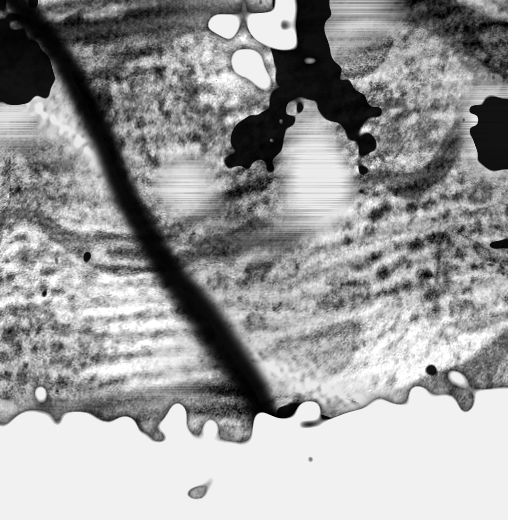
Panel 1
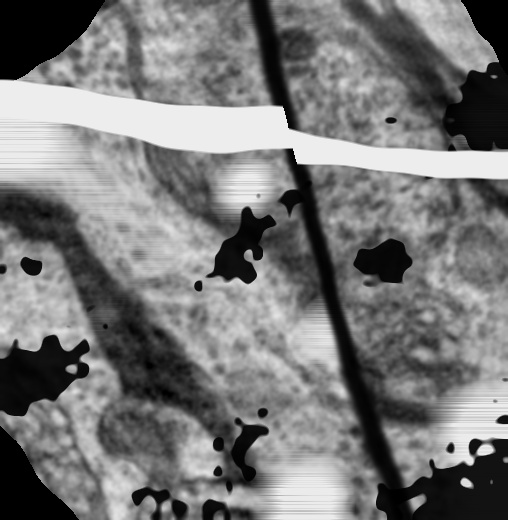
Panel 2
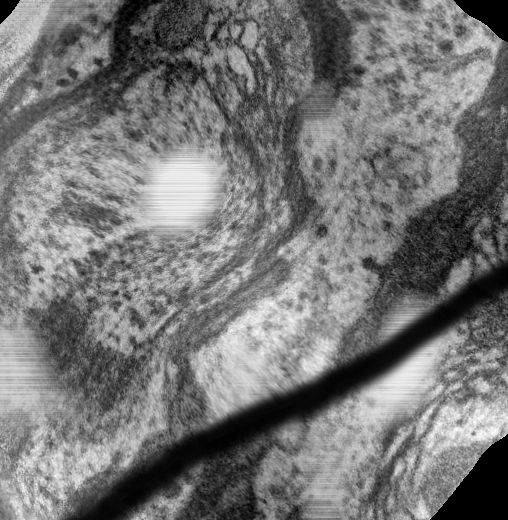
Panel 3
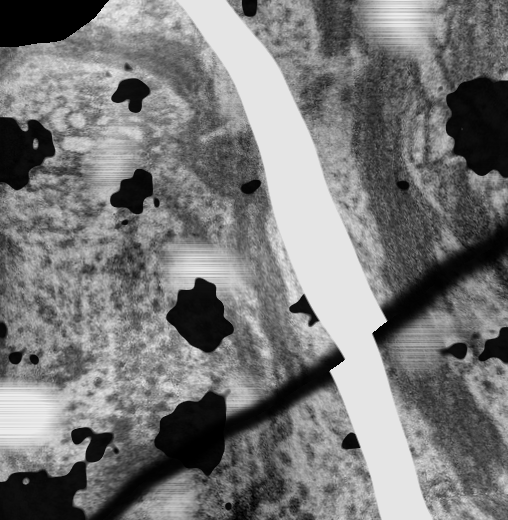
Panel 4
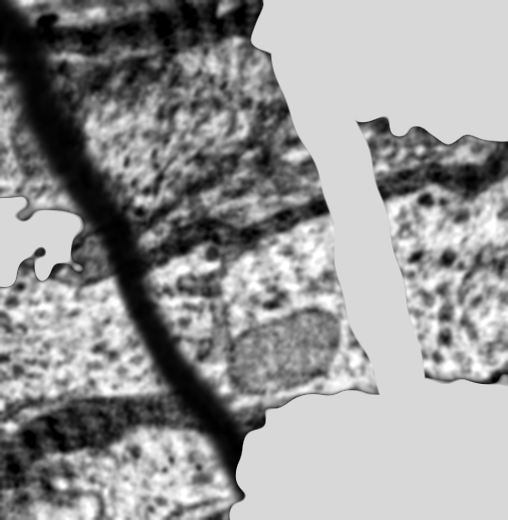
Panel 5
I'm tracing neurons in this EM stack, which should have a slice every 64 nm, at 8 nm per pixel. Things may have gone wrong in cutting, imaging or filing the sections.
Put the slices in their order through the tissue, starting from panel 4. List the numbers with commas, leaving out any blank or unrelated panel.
4, 3, 2, 1, 5

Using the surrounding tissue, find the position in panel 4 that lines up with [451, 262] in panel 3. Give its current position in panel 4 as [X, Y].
[411, 130]

